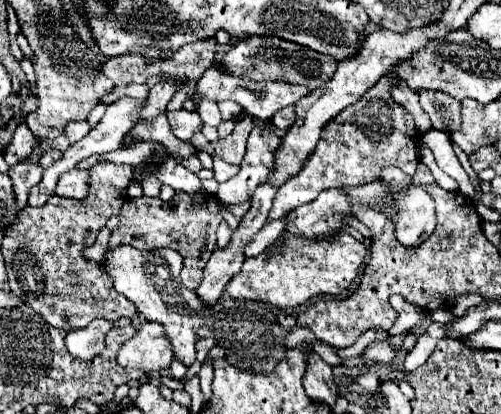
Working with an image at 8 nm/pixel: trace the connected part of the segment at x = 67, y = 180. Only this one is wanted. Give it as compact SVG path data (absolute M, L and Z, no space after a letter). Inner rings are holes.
M71 170L67 174L61 174L57 188L55 188L55 196L61 198L85 198L87 196L87 178L89 172L81 172L81 170Z

